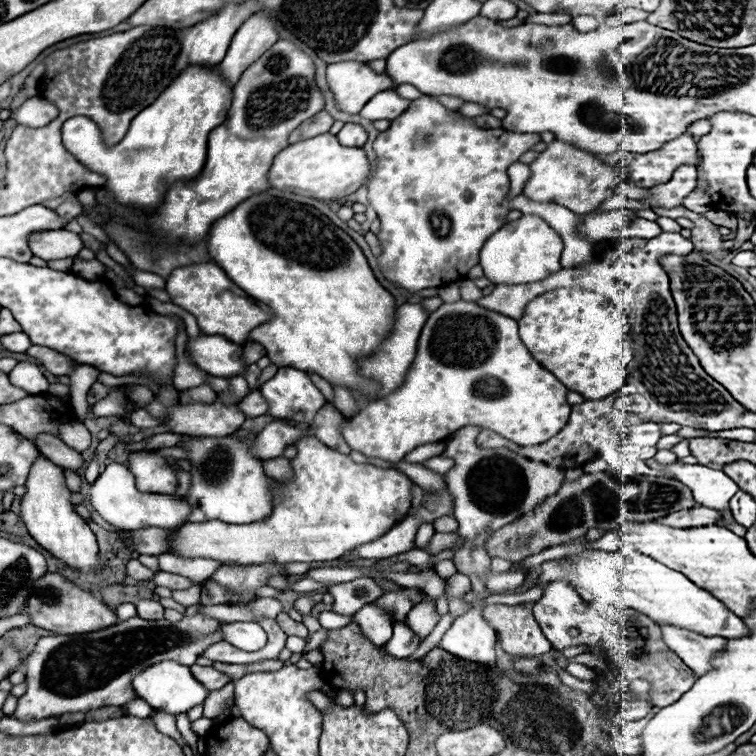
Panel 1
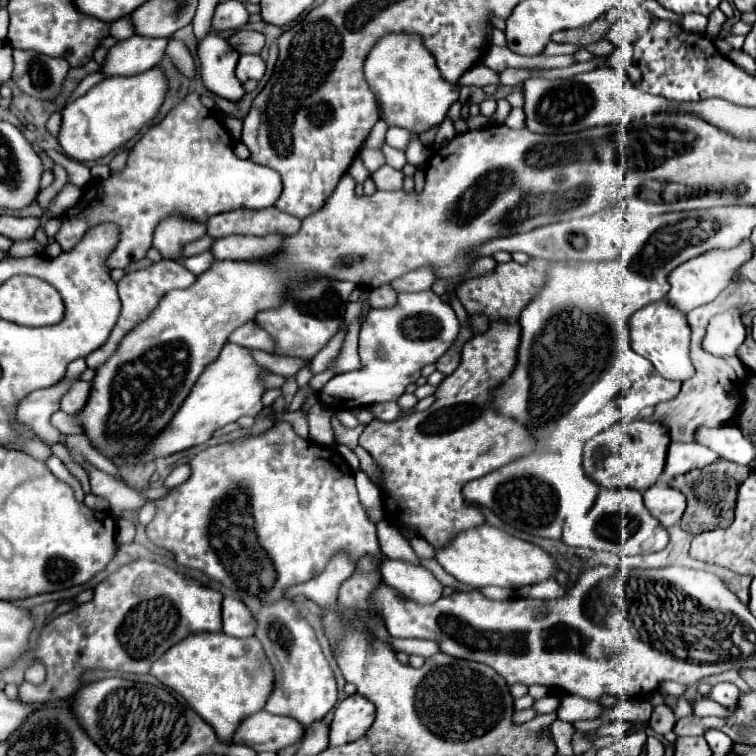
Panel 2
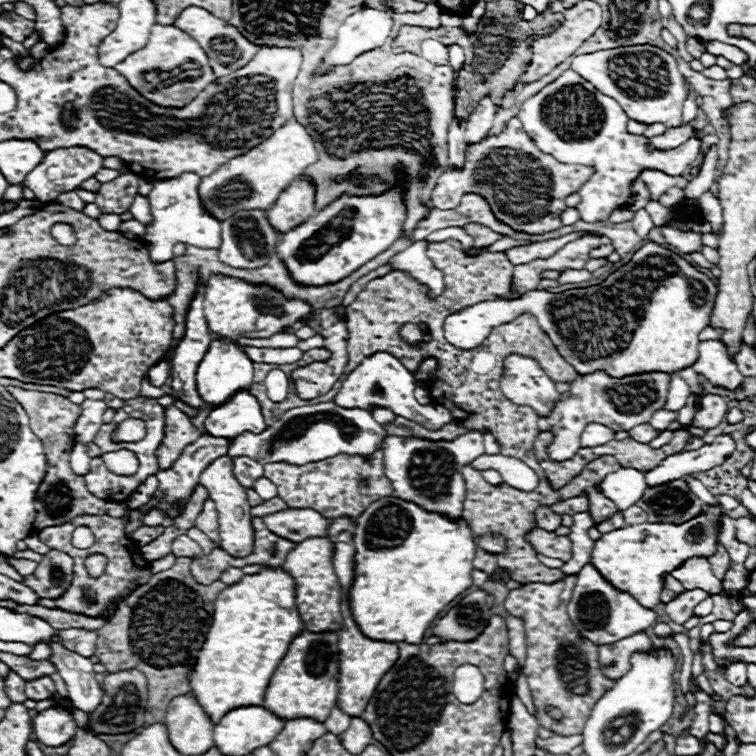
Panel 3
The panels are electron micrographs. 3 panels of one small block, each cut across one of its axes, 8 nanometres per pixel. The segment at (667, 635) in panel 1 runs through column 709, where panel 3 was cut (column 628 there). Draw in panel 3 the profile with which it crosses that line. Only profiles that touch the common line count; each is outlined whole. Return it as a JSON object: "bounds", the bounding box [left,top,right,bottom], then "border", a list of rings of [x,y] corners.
{"bounds":[598,632,652,678],"border":[[[646,632],[640,634],[632,634],[628,638],[622,638],[620,642],[614,644],[604,644],[598,650],[598,660],[600,660],[600,668],[604,670],[604,674],[608,678],[620,678],[630,670],[630,656],[634,652],[644,652],[648,654],[648,650],[652,650],[652,640]]]}

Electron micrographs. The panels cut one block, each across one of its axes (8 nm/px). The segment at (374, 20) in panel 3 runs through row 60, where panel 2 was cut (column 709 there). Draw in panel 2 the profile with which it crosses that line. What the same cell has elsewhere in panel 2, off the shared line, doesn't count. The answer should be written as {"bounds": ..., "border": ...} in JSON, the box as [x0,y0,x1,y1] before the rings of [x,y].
{"bounds":[704,308,746,356],"border":[[[736,308],[716,314],[706,330],[704,348],[716,356],[736,356],[740,344],[746,338],[746,326],[742,324]]]}

